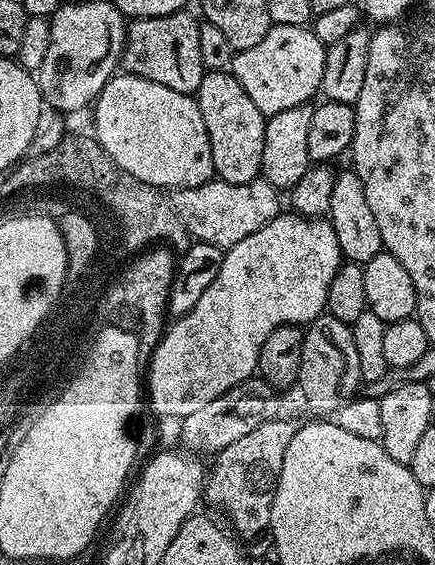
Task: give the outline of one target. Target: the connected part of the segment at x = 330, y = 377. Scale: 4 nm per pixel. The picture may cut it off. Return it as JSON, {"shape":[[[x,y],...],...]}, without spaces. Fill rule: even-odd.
{"shape":[[[328,312],[314,318],[303,332],[301,372],[297,383],[303,389],[303,398],[311,410],[334,412],[343,403],[356,397],[361,390],[361,363],[357,360],[357,348],[353,345],[350,325]]]}

